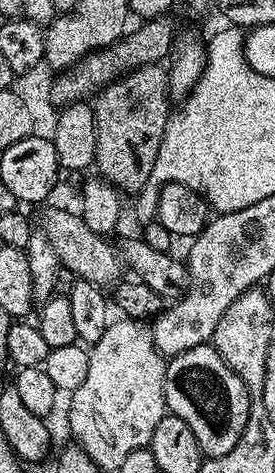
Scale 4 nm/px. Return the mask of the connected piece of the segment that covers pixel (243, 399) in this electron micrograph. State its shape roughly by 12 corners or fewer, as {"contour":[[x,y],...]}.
{"contour":[[210,343],[166,361],[168,413],[204,457],[229,454],[253,403]]}

